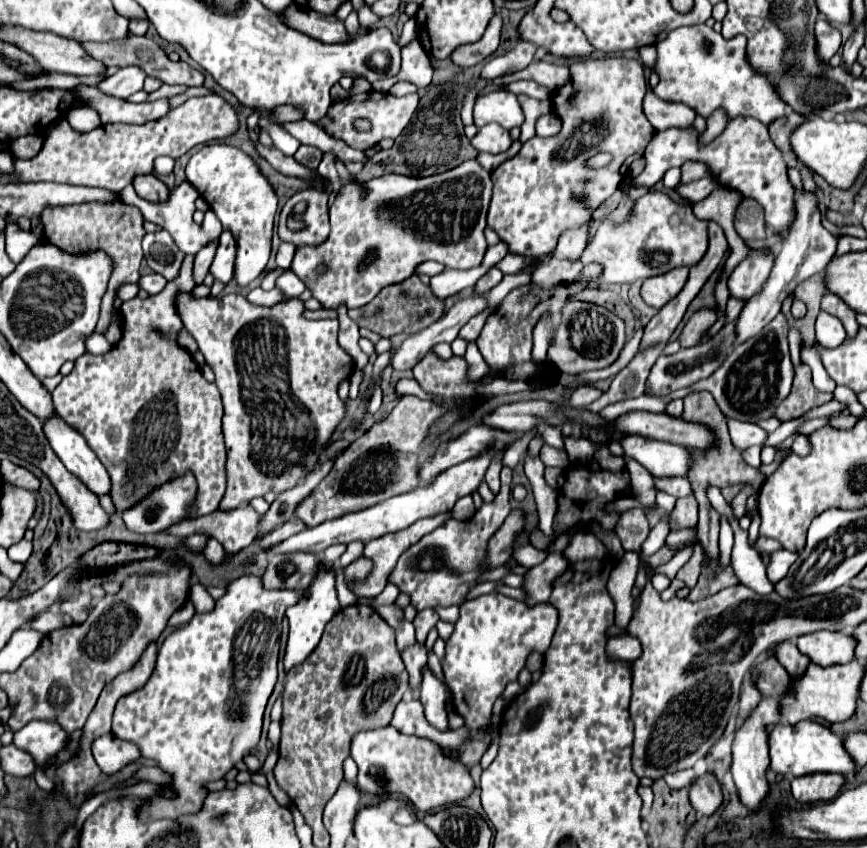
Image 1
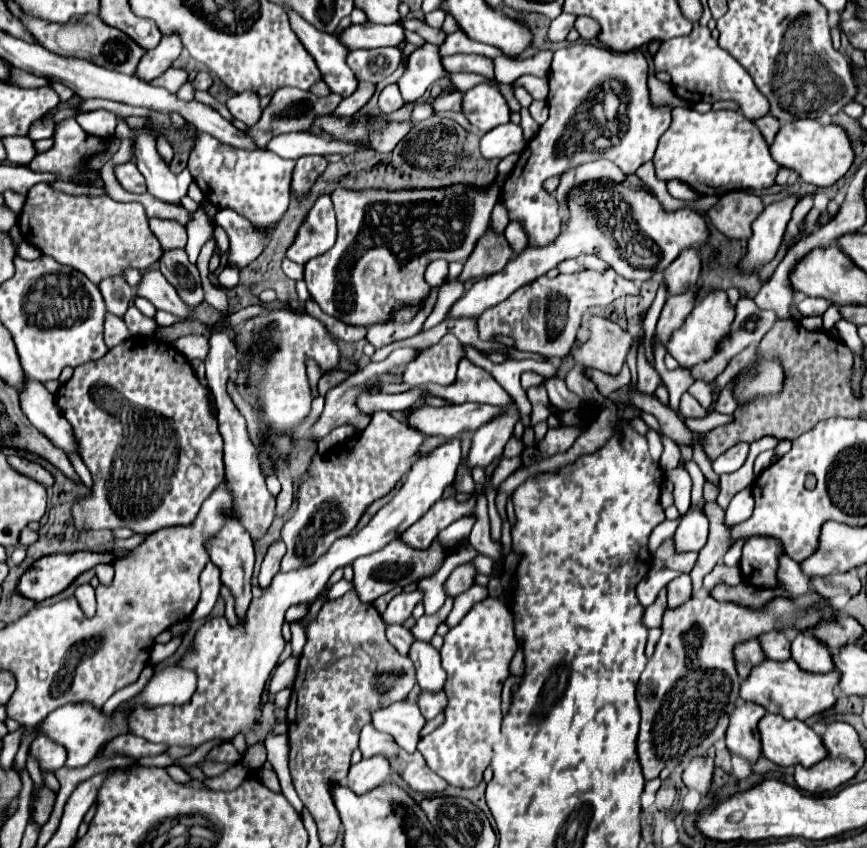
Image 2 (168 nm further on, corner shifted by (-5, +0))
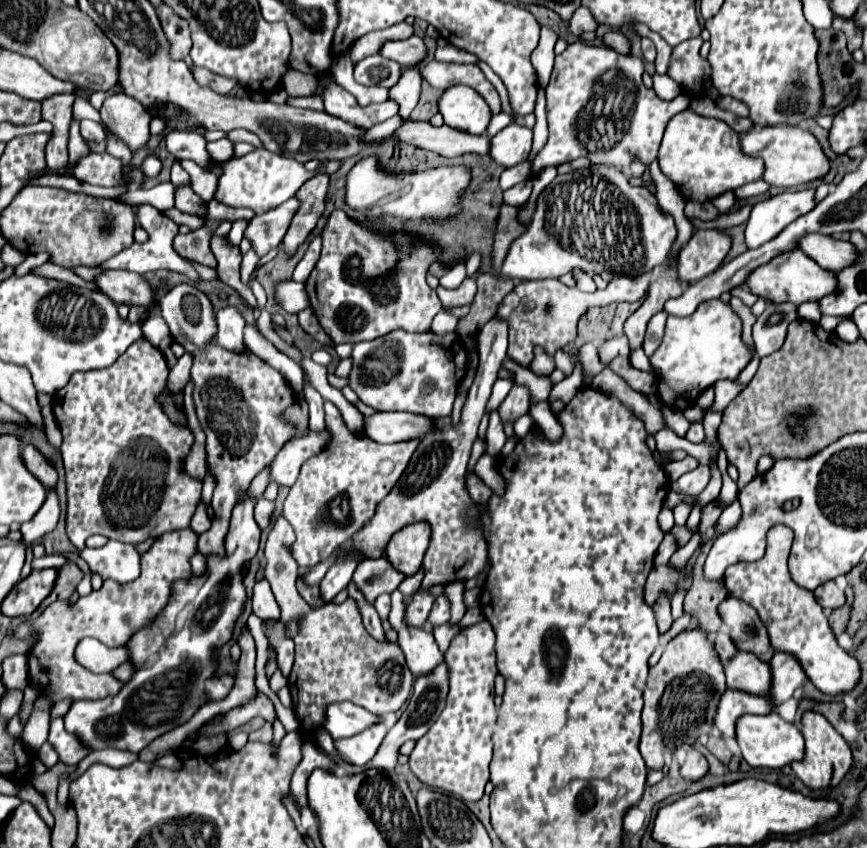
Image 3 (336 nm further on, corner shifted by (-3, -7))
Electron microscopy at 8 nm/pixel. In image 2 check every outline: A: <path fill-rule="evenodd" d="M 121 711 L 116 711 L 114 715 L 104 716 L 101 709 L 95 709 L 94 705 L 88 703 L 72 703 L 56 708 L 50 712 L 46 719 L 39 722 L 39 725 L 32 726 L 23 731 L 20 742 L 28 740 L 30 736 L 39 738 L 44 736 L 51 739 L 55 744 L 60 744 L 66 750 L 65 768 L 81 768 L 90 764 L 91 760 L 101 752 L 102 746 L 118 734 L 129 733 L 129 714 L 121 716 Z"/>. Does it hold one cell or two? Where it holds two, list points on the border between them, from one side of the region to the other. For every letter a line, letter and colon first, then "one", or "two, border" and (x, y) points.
A: one

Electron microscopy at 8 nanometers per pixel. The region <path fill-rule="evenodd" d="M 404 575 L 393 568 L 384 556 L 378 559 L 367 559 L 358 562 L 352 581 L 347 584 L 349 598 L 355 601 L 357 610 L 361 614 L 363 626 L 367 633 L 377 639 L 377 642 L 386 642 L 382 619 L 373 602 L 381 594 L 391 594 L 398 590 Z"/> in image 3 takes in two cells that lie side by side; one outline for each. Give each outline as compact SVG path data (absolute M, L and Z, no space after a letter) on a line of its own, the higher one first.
M382 556L358 562L352 580L358 590L365 594L367 601L373 604L381 594L398 590L403 578L404 575Z
M353 580L347 584L346 589L347 593L349 593L349 598L355 601L367 633L369 633L371 637L374 637L374 639L377 639L377 642L386 642L382 619L379 618L379 614L377 610L375 610L375 607L373 607L373 604L367 601L365 594L362 594L362 592L358 590Z

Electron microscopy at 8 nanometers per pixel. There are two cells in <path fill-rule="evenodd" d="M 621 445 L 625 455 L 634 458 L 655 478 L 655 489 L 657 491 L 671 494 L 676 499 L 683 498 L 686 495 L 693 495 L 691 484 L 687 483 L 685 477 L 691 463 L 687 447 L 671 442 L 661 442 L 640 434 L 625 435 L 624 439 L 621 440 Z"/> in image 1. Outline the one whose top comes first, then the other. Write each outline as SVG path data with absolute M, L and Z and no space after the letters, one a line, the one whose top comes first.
M629 434L621 440L625 455L634 458L655 479L685 477L690 468L687 447L661 442L646 435Z
M665 477L655 479L655 489L675 496L676 499L686 495L693 495L691 484L687 483L686 477Z

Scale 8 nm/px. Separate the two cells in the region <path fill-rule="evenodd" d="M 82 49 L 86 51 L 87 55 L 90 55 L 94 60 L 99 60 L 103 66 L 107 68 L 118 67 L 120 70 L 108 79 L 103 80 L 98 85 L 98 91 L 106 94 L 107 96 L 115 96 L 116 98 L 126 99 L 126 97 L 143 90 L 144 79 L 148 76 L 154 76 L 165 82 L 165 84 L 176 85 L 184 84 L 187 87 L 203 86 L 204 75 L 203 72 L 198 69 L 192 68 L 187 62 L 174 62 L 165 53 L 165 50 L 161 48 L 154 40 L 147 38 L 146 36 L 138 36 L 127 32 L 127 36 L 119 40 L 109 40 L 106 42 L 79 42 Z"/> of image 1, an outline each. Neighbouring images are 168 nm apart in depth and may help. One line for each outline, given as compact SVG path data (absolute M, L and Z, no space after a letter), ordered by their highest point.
M128 31L127 36L123 37L123 39L114 39L106 42L85 41L79 42L79 45L82 46L87 55L90 55L94 60L99 60L99 63L107 66L107 68L110 68L110 66L125 68L130 65L138 65L148 76L154 76L154 78L165 82L165 84L184 84L187 87L196 87L203 86L202 84L204 83L205 76L203 72L192 68L187 62L174 62L168 57L161 46L146 36L138 36Z
M130 65L120 68L113 76L103 80L97 89L107 96L126 99L135 92L143 90L142 86L146 77L147 73L142 68L138 65Z

